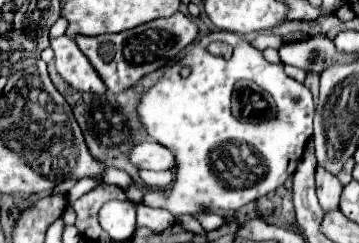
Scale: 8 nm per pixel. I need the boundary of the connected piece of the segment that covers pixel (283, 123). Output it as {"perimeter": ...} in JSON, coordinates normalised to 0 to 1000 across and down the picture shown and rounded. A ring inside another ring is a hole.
{"perimeter":[[[585,132],[579,148],[563,148],[557,173],[552,173],[546,189],[535,189],[535,206],[529,206],[507,247],[485,255],[479,280],[446,321],[446,337],[440,337],[435,354],[423,354],[412,379],[401,379],[401,403],[390,412],[384,486],[390,486],[390,502],[407,519],[407,543],[418,551],[418,568],[423,568],[429,584],[457,593],[457,601],[462,601],[468,617],[479,617],[485,642],[490,642],[490,741],[485,741],[485,757],[479,757],[479,798],[462,815],[462,807],[451,807],[451,790],[407,790],[401,815],[396,815],[396,840],[407,840],[407,848],[435,848],[435,856],[462,856],[462,864],[479,872],[485,889],[501,889],[501,881],[585,872],[585,864],[607,864],[607,856],[618,856],[618,864],[663,864],[669,848],[680,848],[680,840],[691,840],[691,831],[708,831],[708,823],[719,823],[719,815],[730,815],[730,807],[763,790],[774,765],[786,765],[786,757],[797,749],[797,733],[802,733],[808,716],[819,716],[819,700],[825,700],[825,683],[830,683],[830,667],[836,667],[836,650],[841,650],[841,626],[847,626],[847,609],[852,609],[852,584],[858,584],[864,551],[872,551],[877,453],[880,440],[869,379],[864,379],[847,346],[836,346],[836,337],[813,329],[808,313],[797,313],[786,255],[780,255],[780,263],[752,263],[752,255],[741,255],[735,230],[730,230],[730,214],[713,206],[696,173],[685,173],[669,140],[652,140],[652,132]],[[602,165],[635,173],[635,181],[652,198],[652,222],[646,222],[641,247],[624,247],[624,239],[613,239],[613,230],[596,230],[596,222],[585,222],[585,214],[574,206],[574,189],[579,189],[585,173],[602,173]],[[507,280],[529,280],[529,305],[524,305],[524,313],[507,313],[507,305],[501,305]],[[663,321],[696,321],[702,337],[724,346],[724,362],[735,362],[741,379],[752,379],[752,395],[758,395],[763,420],[769,420],[769,477],[763,477],[758,494],[721,494],[713,510],[705,498],[663,502],[663,494],[646,477],[646,461],[641,461],[641,387],[646,387],[646,354],[652,354],[652,337],[657,337]]]}

